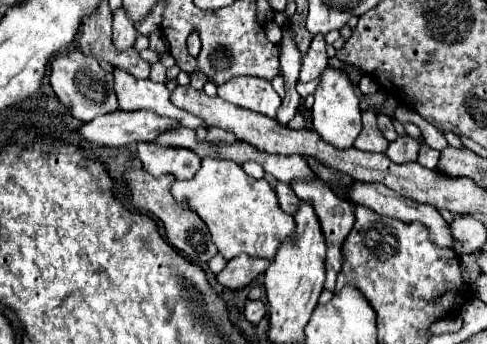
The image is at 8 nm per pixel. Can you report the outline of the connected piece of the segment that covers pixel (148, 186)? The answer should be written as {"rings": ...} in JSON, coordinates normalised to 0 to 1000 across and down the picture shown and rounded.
{"rings":[[[277,485],[269,497],[257,503],[261,515],[261,532],[265,532],[265,549],[269,549],[269,573],[265,573],[265,596],[285,613],[285,619],[310,619],[318,637],[326,637],[339,660],[339,677],[343,677],[343,695],[347,706],[392,765],[400,770],[421,770],[429,765],[441,741],[446,741],[446,718],[441,706],[433,701],[433,677],[425,672],[421,648],[396,625],[396,613],[388,613],[384,602],[359,590],[355,567],[347,561],[347,544],[351,532],[359,526],[355,509],[331,509],[331,515],[314,515],[306,509],[302,497],[294,497],[290,485]]]}

